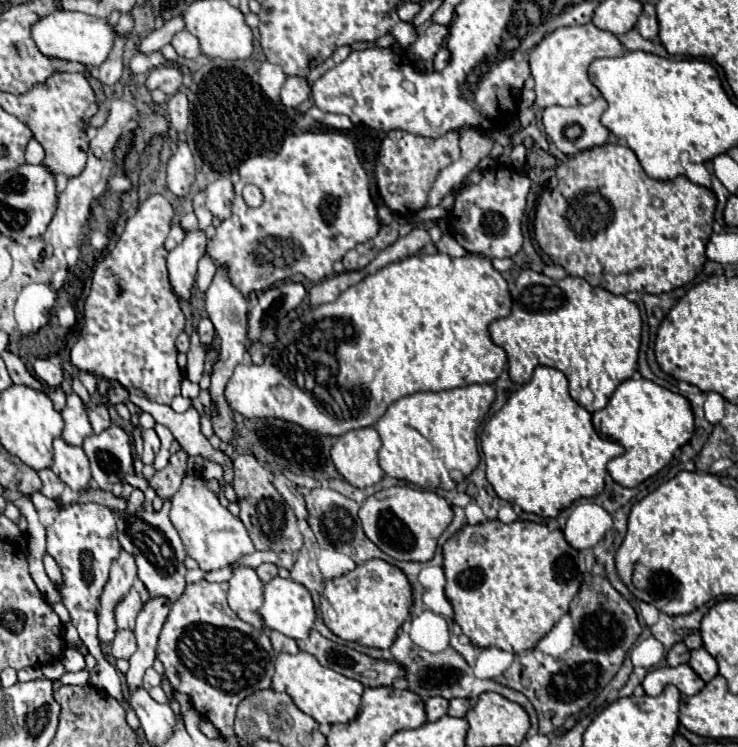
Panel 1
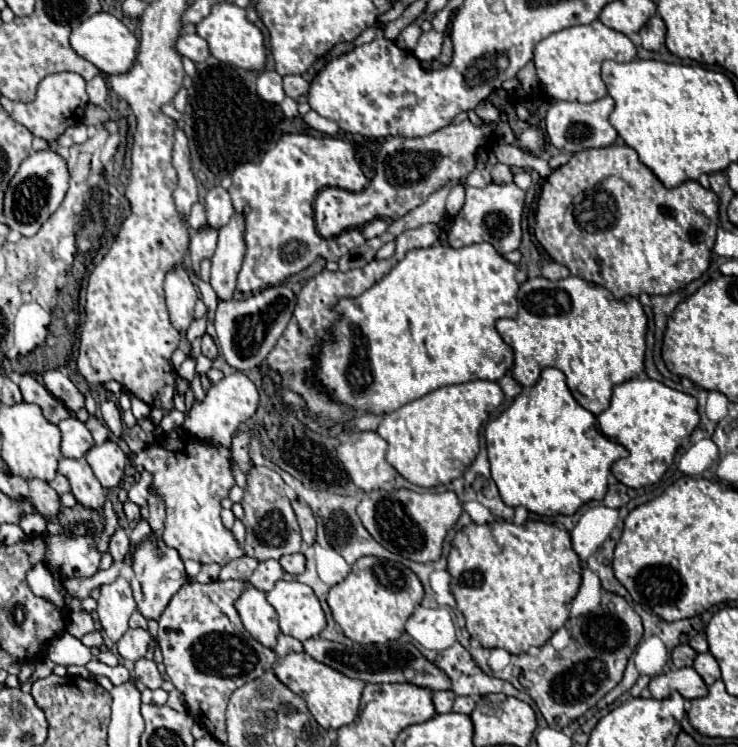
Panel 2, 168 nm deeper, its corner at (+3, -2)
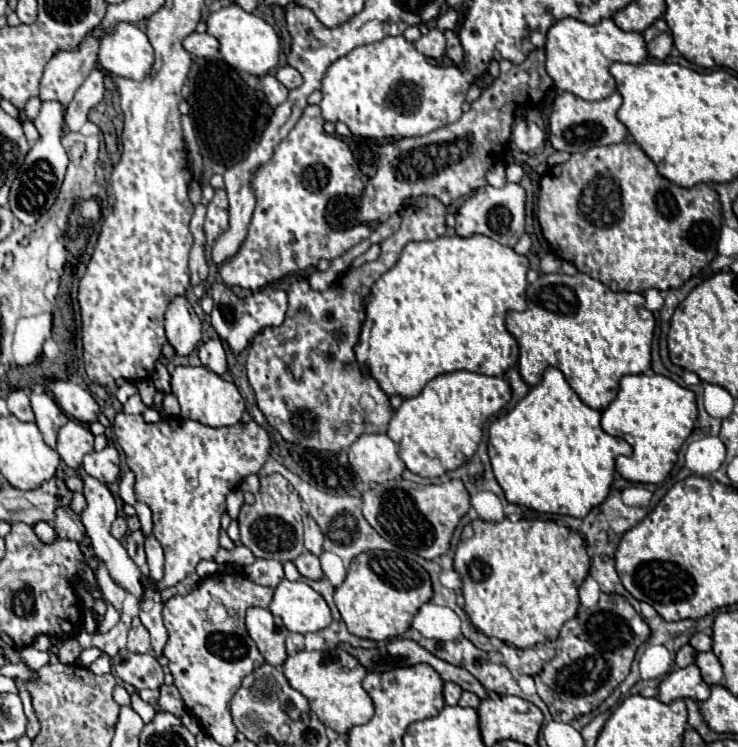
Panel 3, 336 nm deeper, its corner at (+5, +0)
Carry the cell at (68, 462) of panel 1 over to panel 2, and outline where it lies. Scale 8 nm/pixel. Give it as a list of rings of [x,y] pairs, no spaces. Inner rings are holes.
[[[61,458],[57,472],[69,480],[71,492],[79,504],[87,508],[103,508],[103,500],[105,500],[103,488],[93,476],[93,470],[87,462],[73,460],[73,458]]]

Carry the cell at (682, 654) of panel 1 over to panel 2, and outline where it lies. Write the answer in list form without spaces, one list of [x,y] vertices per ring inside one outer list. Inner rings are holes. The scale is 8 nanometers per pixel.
[[[681,644],[671,652],[671,662],[675,668],[685,668],[685,666],[693,666],[695,656],[697,656],[697,652],[691,646]]]

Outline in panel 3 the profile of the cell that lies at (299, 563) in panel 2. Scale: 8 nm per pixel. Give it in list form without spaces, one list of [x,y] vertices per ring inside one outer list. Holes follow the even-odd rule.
[[[303,552],[299,558],[293,560],[295,566],[299,568],[301,576],[305,578],[311,578],[311,580],[321,580],[323,578],[323,570],[321,570],[321,562],[315,554],[311,552]]]

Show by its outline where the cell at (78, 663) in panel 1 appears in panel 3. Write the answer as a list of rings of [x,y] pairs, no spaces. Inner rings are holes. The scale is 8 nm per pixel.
[[[133,694],[133,700],[135,700],[135,702],[131,702],[133,710],[143,718],[143,722],[145,722],[145,724],[149,724],[149,722],[155,718],[155,708],[153,708],[151,704],[147,704],[147,702],[139,700],[139,696],[137,696],[137,694]]]

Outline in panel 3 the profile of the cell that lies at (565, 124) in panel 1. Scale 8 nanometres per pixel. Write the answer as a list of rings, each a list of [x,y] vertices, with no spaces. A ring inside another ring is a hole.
[[[563,92],[557,96],[553,104],[553,114],[549,118],[549,142],[555,150],[565,150],[565,152],[583,152],[593,146],[603,146],[603,144],[615,144],[623,142],[627,138],[627,128],[617,120],[617,110],[621,108],[623,98],[619,92],[611,94],[605,100],[589,102],[583,100],[571,92]]]

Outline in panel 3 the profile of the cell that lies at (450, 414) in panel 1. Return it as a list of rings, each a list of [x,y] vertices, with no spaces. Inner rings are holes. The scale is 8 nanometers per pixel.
[[[467,370],[449,372],[433,378],[419,396],[407,398],[389,422],[387,436],[399,444],[405,466],[423,476],[439,478],[471,458],[481,442],[481,426],[491,414],[511,400],[511,386],[505,378],[475,374]]]

